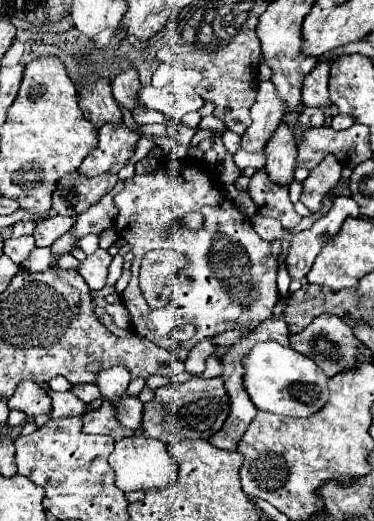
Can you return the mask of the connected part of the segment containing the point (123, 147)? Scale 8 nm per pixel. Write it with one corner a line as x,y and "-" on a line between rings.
103,125
99,131
99,145
83,159
77,173
97,177
111,171
115,163
125,163
133,155
137,141
139,135
127,127

